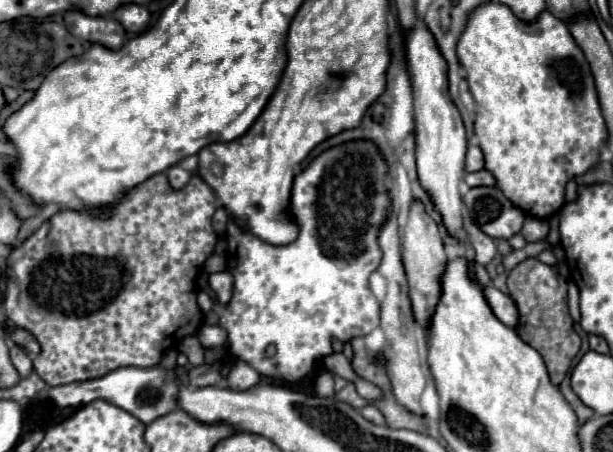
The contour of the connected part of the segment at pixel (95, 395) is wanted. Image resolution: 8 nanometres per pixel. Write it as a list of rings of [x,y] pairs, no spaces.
[[[153,366],[149,370],[117,368],[117,370],[109,372],[103,378],[49,388],[47,398],[53,400],[59,408],[65,408],[65,406],[81,408],[81,406],[85,406],[85,404],[89,404],[93,400],[107,400],[107,402],[113,402],[119,408],[127,410],[129,414],[133,414],[141,422],[149,424],[155,418],[159,418],[159,416],[163,416],[163,414],[167,414],[167,412],[171,412],[175,408],[175,404],[177,404],[177,388],[179,388],[179,382],[177,382],[175,374],[169,372],[169,370],[163,370],[161,366]]]

